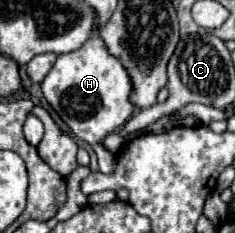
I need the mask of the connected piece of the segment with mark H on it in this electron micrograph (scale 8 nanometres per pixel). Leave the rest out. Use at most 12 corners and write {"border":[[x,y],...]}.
{"border":[[95,34],[41,82],[71,132],[101,142],[129,120],[131,80]]}

